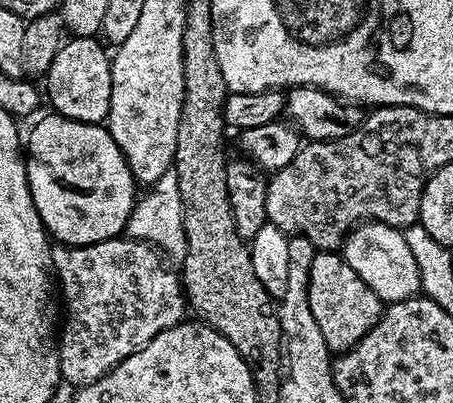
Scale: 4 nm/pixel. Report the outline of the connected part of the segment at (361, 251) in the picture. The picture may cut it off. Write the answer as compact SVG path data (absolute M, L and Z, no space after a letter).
M366 222L355 228L347 236L341 254L349 269L377 293L384 304L404 303L406 299L420 294L420 279L413 252L409 249L404 232L398 227L387 227L384 223Z

